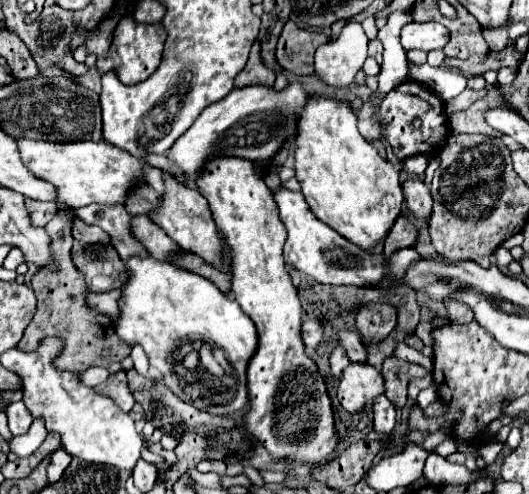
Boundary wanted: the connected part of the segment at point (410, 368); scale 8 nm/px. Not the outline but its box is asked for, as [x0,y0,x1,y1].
[382,355,426,409]

